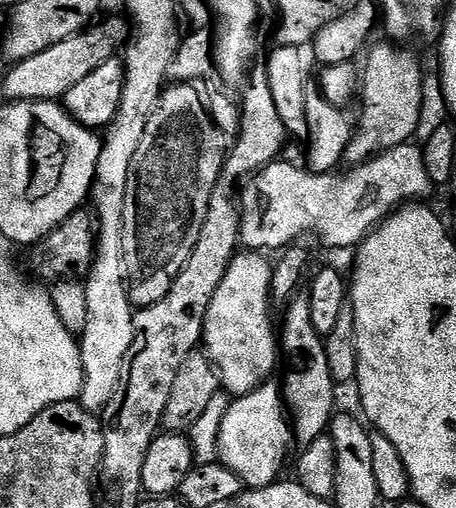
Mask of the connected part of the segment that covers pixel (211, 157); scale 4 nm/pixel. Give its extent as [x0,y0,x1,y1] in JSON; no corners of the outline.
[121,82,227,309]

